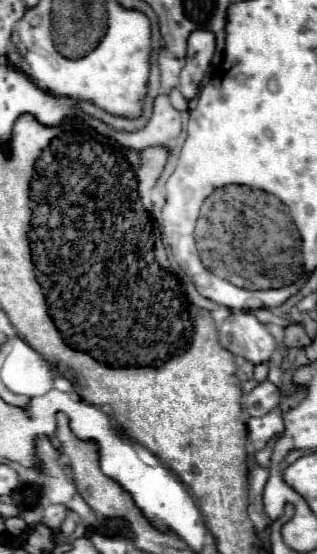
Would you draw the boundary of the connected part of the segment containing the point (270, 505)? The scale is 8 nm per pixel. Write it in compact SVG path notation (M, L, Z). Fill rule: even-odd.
M265 488L263 502L265 502L265 512L269 514L271 520L277 520L283 514L285 504L293 504L297 498L301 498L293 488Z

